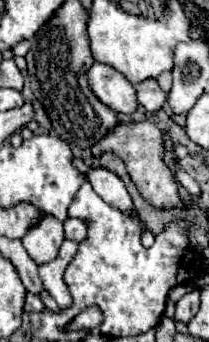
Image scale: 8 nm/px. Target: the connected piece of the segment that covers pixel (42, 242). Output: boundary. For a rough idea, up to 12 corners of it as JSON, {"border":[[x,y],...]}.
{"border":[[53,216],[23,236],[23,246],[35,264],[59,256],[63,224]]}

